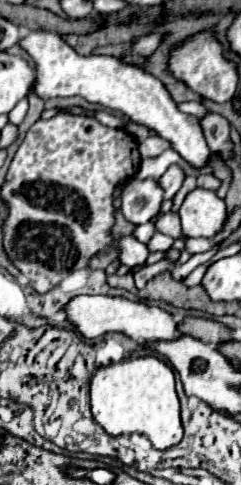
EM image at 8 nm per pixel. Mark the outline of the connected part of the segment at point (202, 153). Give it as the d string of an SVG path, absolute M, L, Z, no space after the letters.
M30 31L20 39L20 47L34 61L36 77L32 83L32 91L40 99L80 95L90 103L98 103L102 107L122 111L134 123L146 125L148 129L156 131L160 137L170 141L172 147L194 167L206 165L210 157L210 149L204 141L198 117L178 111L176 101L170 97L162 81L158 81L154 75L134 65L124 65L122 61L110 55L82 57L58 33L52 31Z

